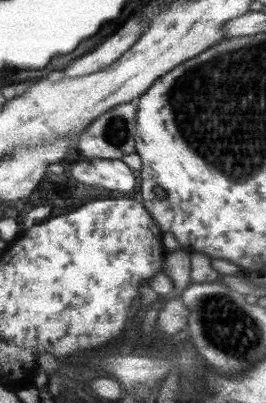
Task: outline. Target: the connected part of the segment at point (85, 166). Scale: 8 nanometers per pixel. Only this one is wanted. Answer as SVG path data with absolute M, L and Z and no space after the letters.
M76 156L76 159L80 159L80 161L76 161L72 165L72 175L81 184L118 189L118 191L124 191L124 193L130 193L136 185L136 177L134 177L132 169L121 159L96 159L96 157L90 159L82 156Z

